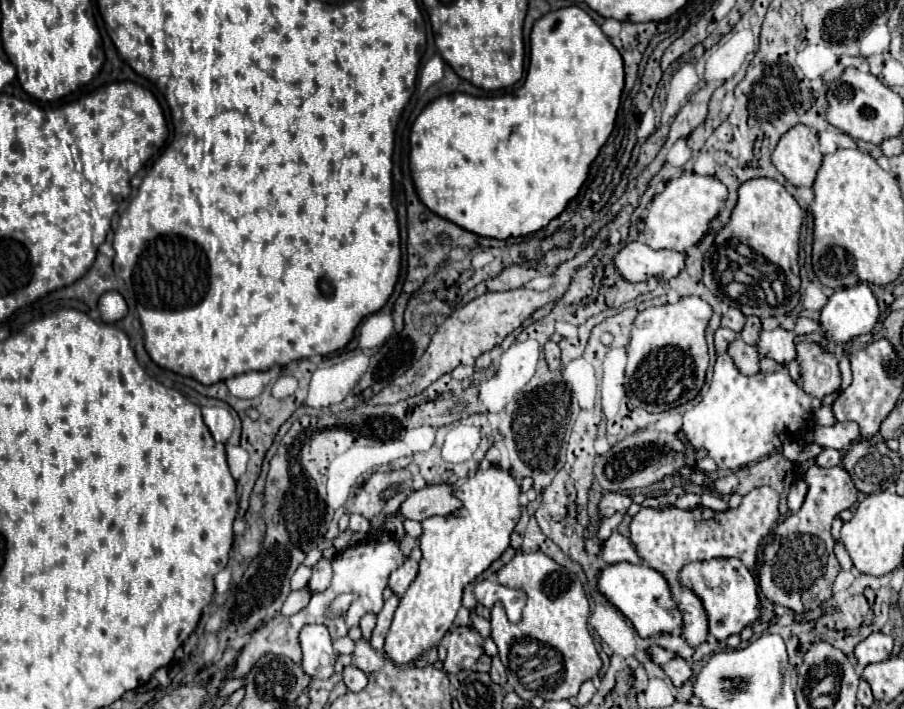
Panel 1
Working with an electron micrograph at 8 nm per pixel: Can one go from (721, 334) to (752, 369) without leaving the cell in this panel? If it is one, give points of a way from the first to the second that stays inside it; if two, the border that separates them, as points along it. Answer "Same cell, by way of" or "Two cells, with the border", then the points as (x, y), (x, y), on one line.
Two cells, with the border (727, 352), (730, 343), (734, 342), (734, 339), (736, 339), (737, 336), (739, 336)

